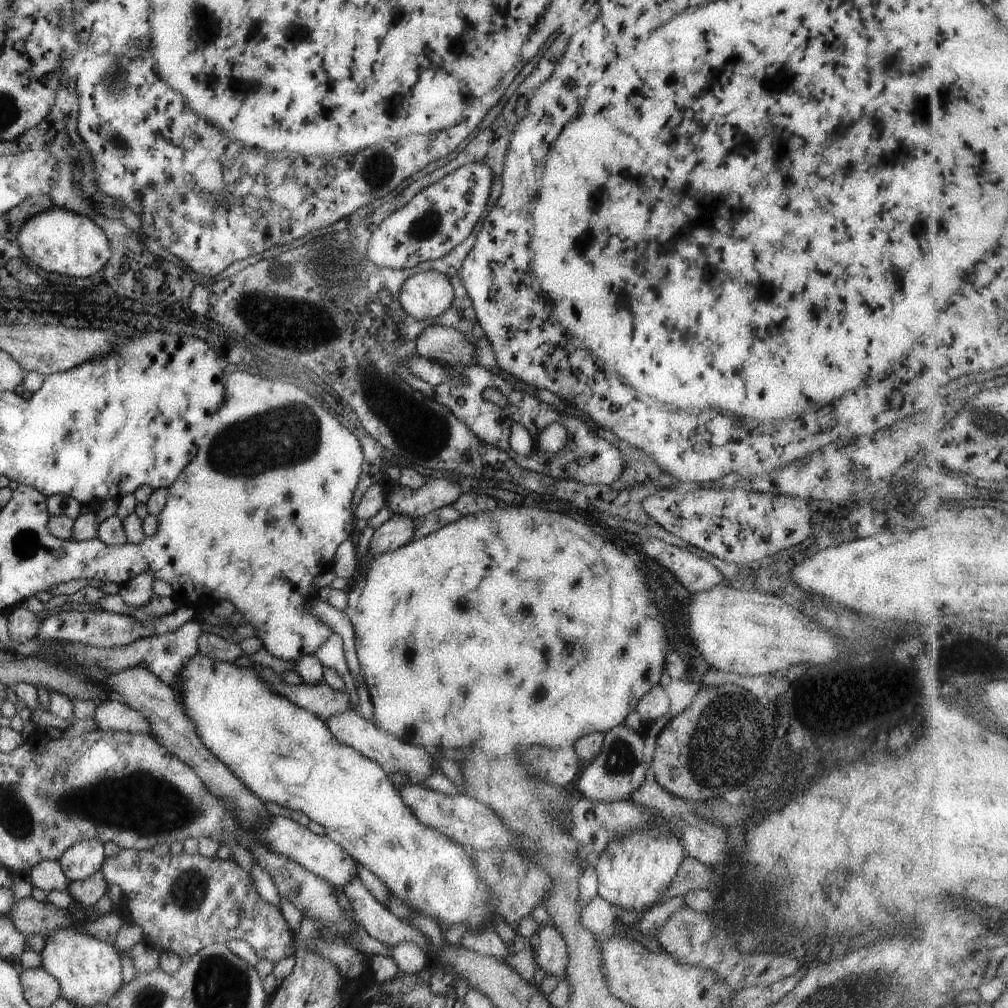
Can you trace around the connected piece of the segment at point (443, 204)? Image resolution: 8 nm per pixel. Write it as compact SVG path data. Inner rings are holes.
M471 162L471 164L463 164L461 168L449 172L441 180L437 180L431 186L417 192L403 208L395 210L391 216L387 216L373 230L373 234L367 242L367 260L375 264L376 267L408 269L420 262L441 258L471 234L473 226L477 224L477 220L479 220L479 216L485 208L485 202L487 202L487 196L489 196L489 186L491 186L491 170L485 164Z

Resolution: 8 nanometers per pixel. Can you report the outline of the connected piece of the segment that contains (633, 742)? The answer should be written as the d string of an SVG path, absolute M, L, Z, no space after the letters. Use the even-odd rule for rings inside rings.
M624 723L613 726L604 733L599 753L591 762L582 764L577 774L575 786L579 795L595 802L614 802L626 800L631 792L643 782L652 761L654 743L644 741L625 726Z

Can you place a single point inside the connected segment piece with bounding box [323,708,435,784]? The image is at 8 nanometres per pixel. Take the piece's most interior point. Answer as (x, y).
(347, 727)

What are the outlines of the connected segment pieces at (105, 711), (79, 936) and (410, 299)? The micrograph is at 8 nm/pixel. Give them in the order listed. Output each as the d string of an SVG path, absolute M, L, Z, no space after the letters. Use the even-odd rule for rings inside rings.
M109 698L96 703L93 712L93 722L98 729L104 732L124 731L127 733L147 734L151 736L151 724L147 722L147 716L139 714L135 708L129 708L127 704L114 698Z
M72 926L53 930L45 938L45 944L40 951L41 967L57 980L61 998L77 1007L89 1007L95 1004L105 1005L115 996L123 980L120 956L111 944L83 934Z
M434 270L421 271L407 277L398 292L400 307L422 323L431 322L438 314L445 312L453 300L453 287L444 274Z

